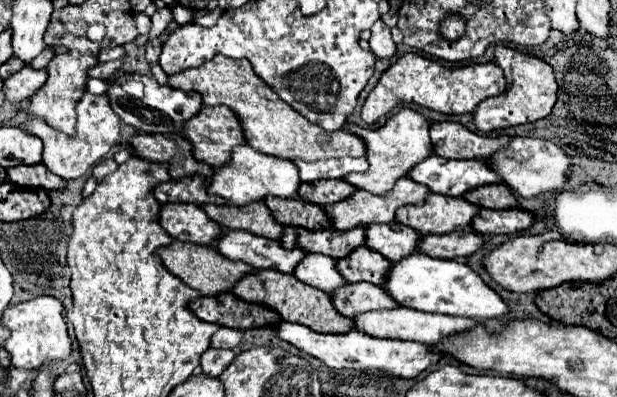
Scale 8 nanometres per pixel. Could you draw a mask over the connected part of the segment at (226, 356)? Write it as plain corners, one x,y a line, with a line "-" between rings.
208,348
204,354
202,354
202,372
206,376
212,376
212,378
218,378
230,364
232,360
236,358
236,352
234,350
218,350
218,348

